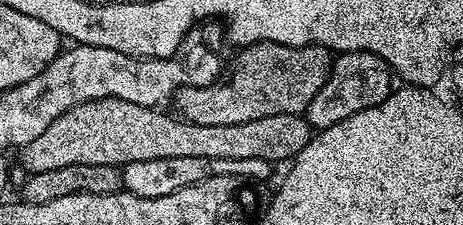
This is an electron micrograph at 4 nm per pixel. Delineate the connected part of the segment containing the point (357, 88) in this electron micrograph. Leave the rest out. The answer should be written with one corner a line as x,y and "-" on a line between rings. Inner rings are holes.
367,51
342,53
332,62
329,78
323,87
319,87
319,95
311,99
307,120
317,131
335,127
335,123
343,123
343,119
351,119
351,115
383,103
394,88
393,80
389,64
379,55

